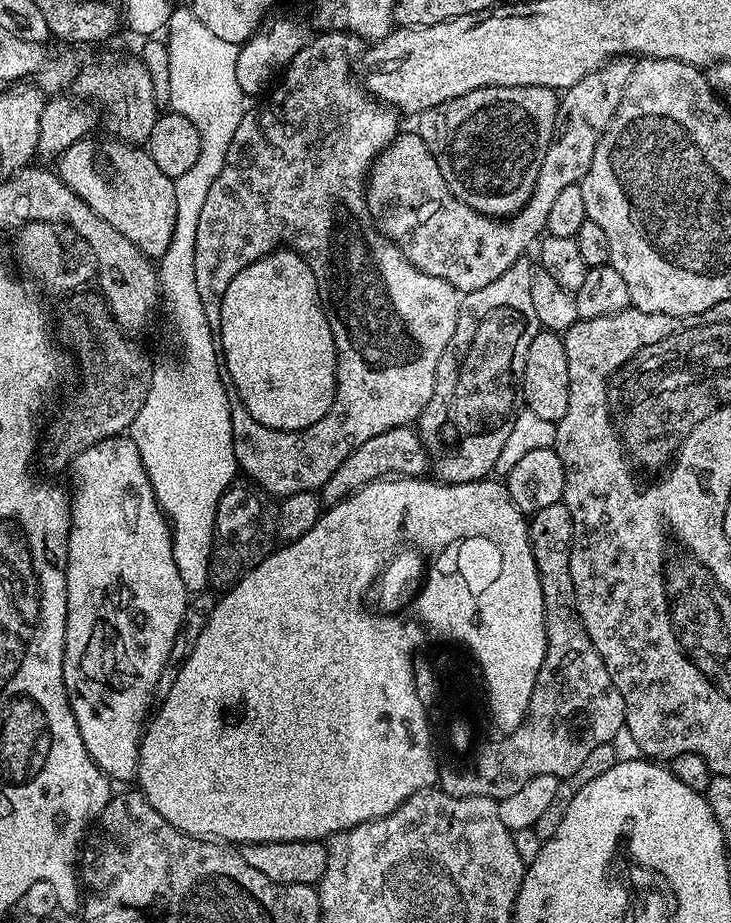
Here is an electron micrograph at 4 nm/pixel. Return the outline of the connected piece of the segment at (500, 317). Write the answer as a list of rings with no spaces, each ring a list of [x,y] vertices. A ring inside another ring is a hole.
[[[521,258],[518,262],[514,262],[514,266],[510,266],[510,270],[506,270],[506,274],[502,274],[502,278],[494,278],[494,282],[490,282],[487,286],[482,286],[482,290],[463,293],[460,302],[460,317],[456,323],[454,334],[450,338],[450,346],[446,346],[446,350],[442,350],[442,359],[438,361],[434,394],[430,398],[428,405],[424,407],[424,412],[418,421],[420,443],[427,451],[429,448],[436,455],[437,474],[435,473],[435,475],[443,483],[461,484],[462,482],[485,479],[495,469],[498,462],[498,454],[502,454],[502,446],[506,442],[506,437],[510,434],[510,430],[514,430],[514,422],[516,421],[516,413],[518,411],[516,400],[518,404],[522,396],[526,350],[530,350],[530,342],[534,342],[534,338],[542,331],[538,322],[538,314],[534,314],[534,302],[530,298],[530,286],[532,285],[533,275],[534,264],[532,268],[532,264],[528,261],[528,258]]]

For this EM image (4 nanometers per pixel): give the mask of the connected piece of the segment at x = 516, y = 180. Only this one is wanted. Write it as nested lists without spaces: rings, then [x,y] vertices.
[[[490,86],[470,90],[470,94],[450,98],[419,113],[418,135],[426,142],[430,154],[434,154],[446,186],[458,199],[483,216],[511,218],[527,204],[536,188],[542,158],[546,158],[552,133],[556,131],[557,103],[557,93],[542,86]]]

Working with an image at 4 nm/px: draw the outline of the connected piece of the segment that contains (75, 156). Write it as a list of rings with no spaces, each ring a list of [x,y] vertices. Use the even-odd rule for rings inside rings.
[[[93,138],[74,142],[55,161],[61,183],[82,198],[98,218],[114,225],[130,242],[153,258],[164,256],[176,225],[176,195],[173,177],[154,166],[154,158],[143,147],[119,138],[99,144]]]

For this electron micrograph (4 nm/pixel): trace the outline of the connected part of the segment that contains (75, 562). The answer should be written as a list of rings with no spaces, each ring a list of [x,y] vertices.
[[[130,438],[99,440],[94,446],[90,446],[76,457],[75,468],[76,476],[80,479],[80,497],[75,497],[74,500],[72,533],[68,535],[68,567],[66,569],[68,573],[68,622],[64,639],[64,685],[68,691],[72,713],[78,722],[78,730],[82,734],[82,742],[90,758],[102,769],[109,781],[130,780],[132,782],[136,780],[136,767],[140,761],[140,737],[154,704],[158,678],[164,667],[168,665],[170,650],[174,646],[174,638],[180,629],[182,614],[190,599],[190,593],[184,587],[182,578],[178,578],[178,566],[174,566],[174,554],[172,553],[170,524],[157,501],[150,478],[142,466],[138,446],[133,440]]]

